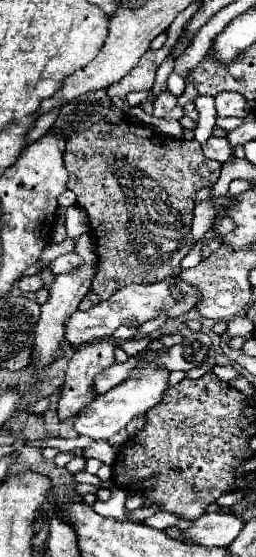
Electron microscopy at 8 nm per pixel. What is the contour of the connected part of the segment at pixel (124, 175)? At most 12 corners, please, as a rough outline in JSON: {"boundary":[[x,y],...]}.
{"boundary":[[128,118],[66,144],[92,290],[180,272],[222,164]]}

